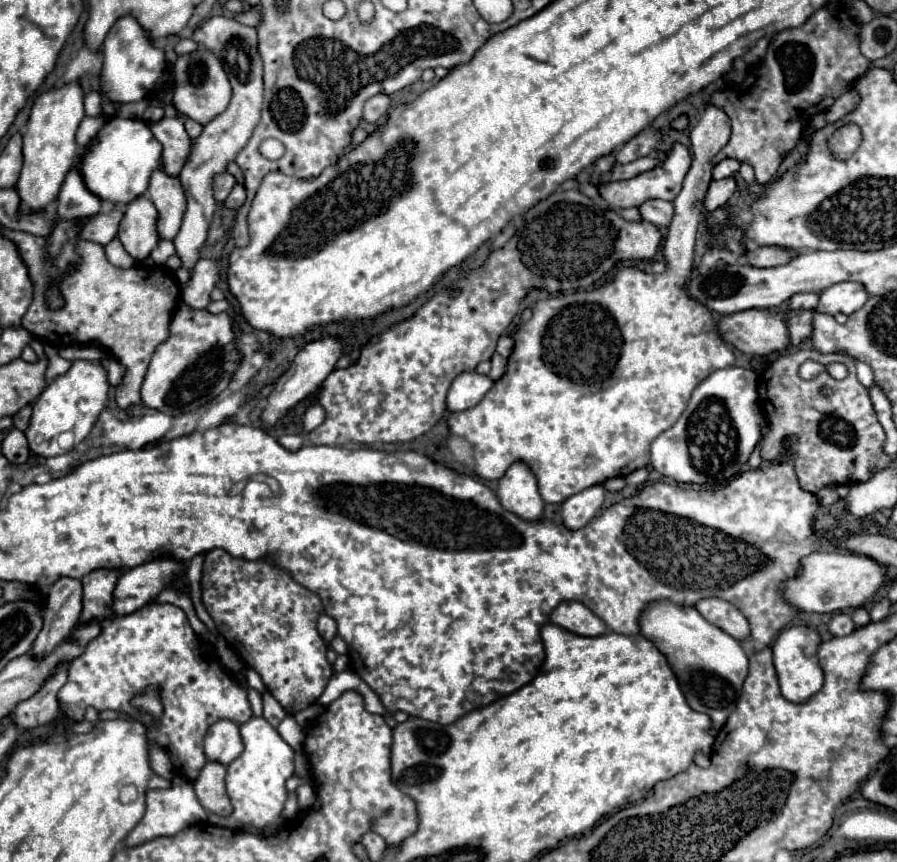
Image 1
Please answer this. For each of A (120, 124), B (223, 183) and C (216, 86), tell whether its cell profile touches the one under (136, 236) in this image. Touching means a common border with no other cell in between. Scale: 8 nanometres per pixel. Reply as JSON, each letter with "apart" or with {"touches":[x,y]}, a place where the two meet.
{"A":{"touches":[133,199]},"B":"apart","C":"apart"}

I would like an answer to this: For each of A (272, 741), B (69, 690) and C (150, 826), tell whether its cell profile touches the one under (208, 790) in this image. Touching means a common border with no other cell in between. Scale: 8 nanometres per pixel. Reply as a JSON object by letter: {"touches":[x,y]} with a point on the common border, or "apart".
{"A":{"touches":[227,795]},"B":{"touches":[200,771]},"C":{"touches":[199,800]}}

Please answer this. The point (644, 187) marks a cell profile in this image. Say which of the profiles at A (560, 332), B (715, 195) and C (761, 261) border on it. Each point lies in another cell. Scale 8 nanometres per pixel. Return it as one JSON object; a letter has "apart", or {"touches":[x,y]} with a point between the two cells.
{"A":{"touches":[686,173]},"B":"apart","C":"apart"}

